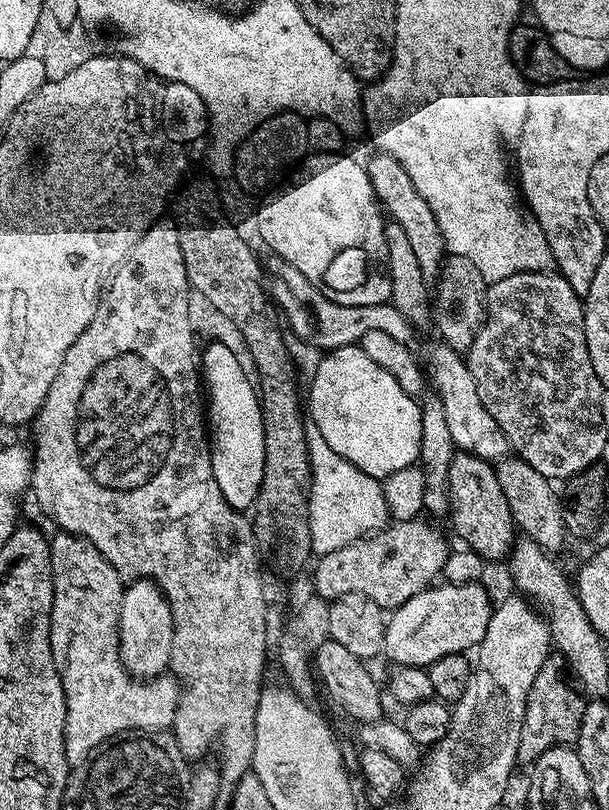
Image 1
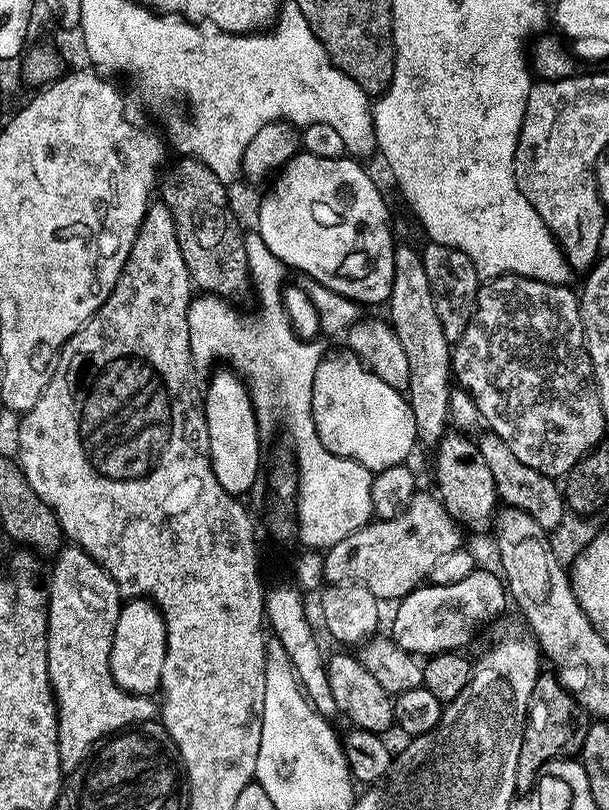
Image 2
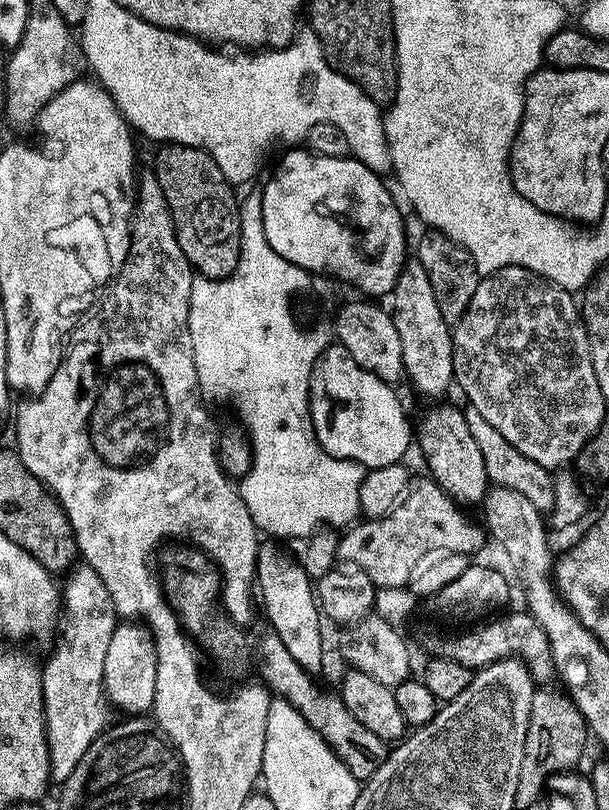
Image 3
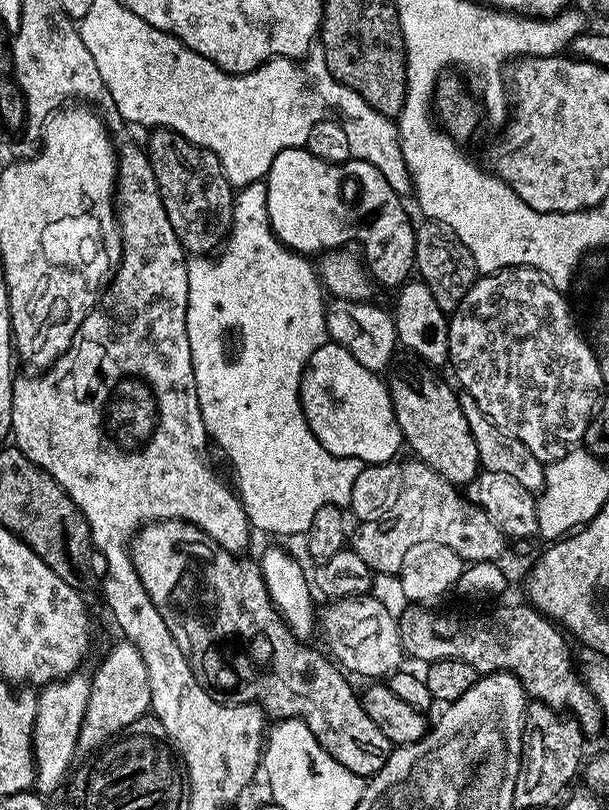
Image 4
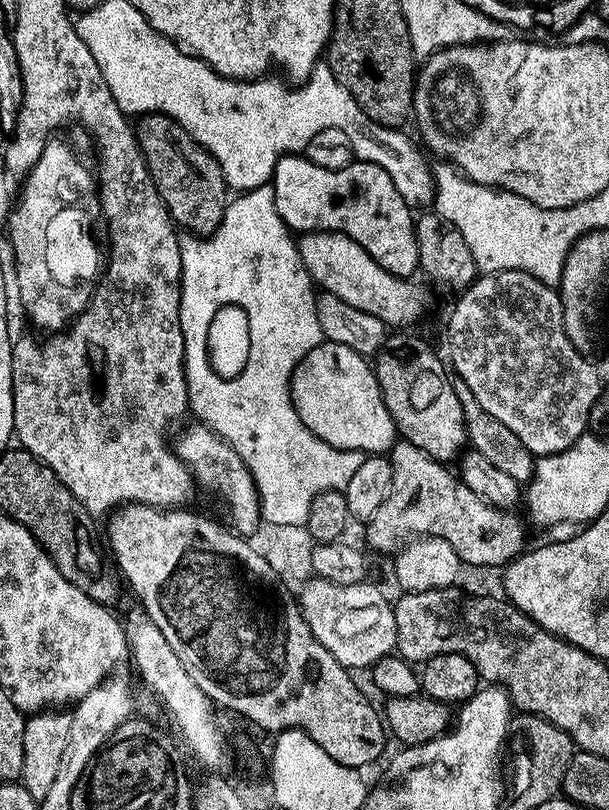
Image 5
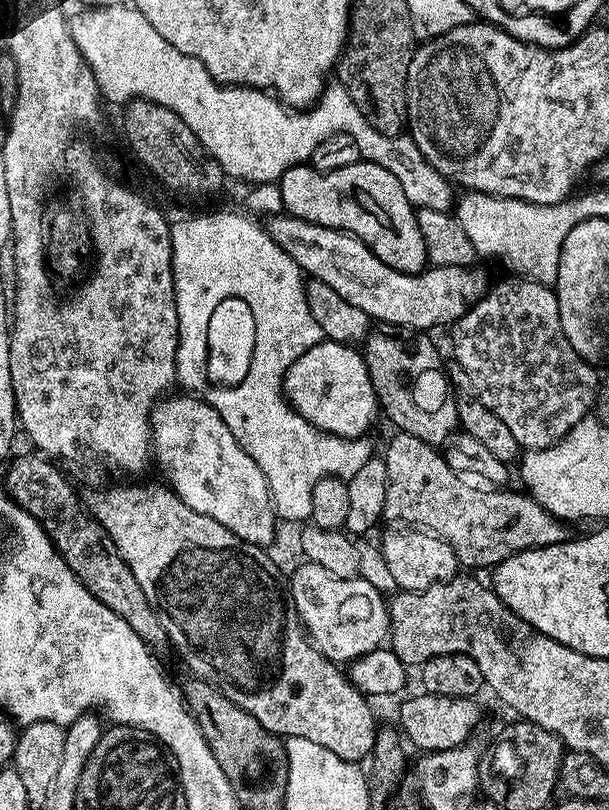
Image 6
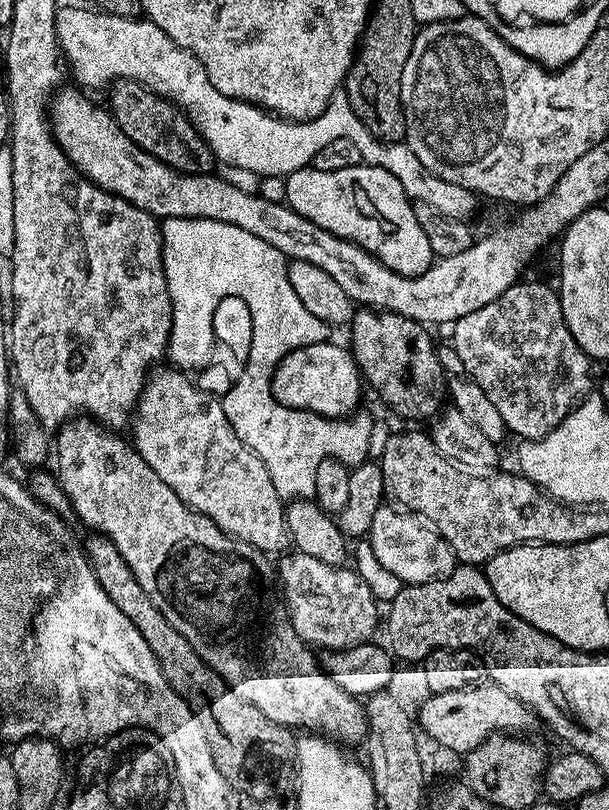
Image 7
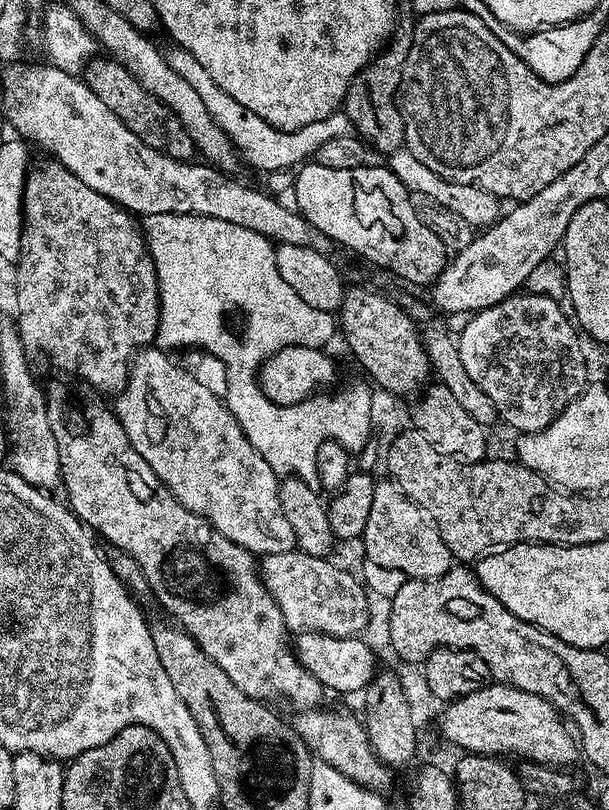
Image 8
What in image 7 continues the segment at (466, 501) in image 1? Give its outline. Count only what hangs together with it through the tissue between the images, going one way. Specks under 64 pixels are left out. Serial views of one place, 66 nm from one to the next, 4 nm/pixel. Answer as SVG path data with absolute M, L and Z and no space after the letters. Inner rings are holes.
M361 307L353 311L352 323L352 344L350 351L360 367L360 375L374 391L380 395L380 400L388 408L393 408L400 416L408 420L431 421L441 411L442 403L436 397L436 392L443 393L446 385L444 382L444 371L440 365L437 345L432 345L432 336L425 325L414 322L405 316L399 316L393 312L373 310Z

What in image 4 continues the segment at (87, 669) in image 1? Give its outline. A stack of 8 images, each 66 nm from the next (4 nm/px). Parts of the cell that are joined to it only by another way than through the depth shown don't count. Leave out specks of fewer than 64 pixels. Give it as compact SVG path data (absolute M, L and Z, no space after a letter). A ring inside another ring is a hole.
M73 674L63 680L54 680L51 684L43 685L36 697L36 717L34 718L34 734L32 735L32 757L36 767L35 791L40 794L49 794L65 787L74 763L72 759L78 756L76 747L80 741L80 732L84 728L84 715L90 702L92 681L87 675Z

